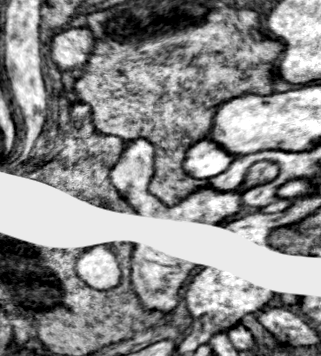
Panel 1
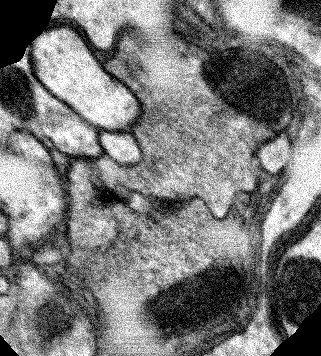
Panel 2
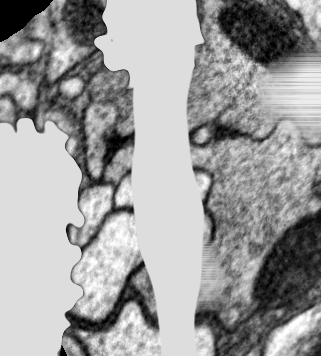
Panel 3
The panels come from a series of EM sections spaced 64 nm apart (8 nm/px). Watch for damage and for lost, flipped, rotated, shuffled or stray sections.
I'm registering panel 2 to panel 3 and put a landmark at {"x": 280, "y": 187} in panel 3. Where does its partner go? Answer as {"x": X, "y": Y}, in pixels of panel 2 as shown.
{"x": 221, "y": 151}

